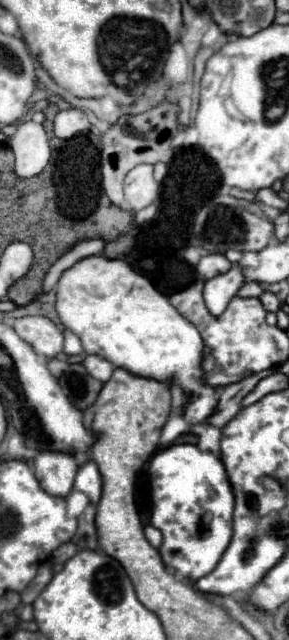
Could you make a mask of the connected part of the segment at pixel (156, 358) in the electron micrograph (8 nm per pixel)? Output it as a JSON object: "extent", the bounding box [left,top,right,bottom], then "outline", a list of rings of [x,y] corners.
{"extent":[55,255,219,425],"outline":[[[93,255],[77,261],[71,269],[67,269],[57,283],[55,293],[61,323],[81,339],[87,355],[99,355],[111,361],[115,367],[121,367],[137,377],[181,385],[187,397],[183,419],[191,425],[207,423],[207,419],[215,413],[219,399],[217,389],[207,385],[203,379],[203,339],[197,327],[181,317],[168,296],[161,293],[145,275],[131,269],[125,261]]]}

